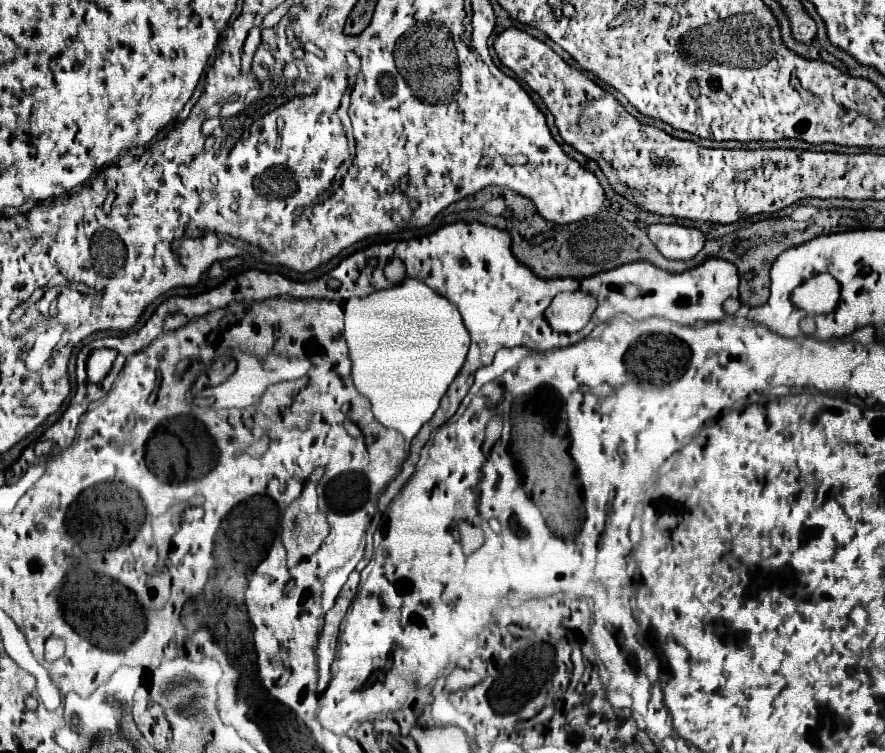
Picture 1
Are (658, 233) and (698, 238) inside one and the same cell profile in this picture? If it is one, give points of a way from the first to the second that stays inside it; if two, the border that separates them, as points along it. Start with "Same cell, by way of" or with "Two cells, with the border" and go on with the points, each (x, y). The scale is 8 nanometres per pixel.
Same cell, by way of (679, 235), (691, 250)

